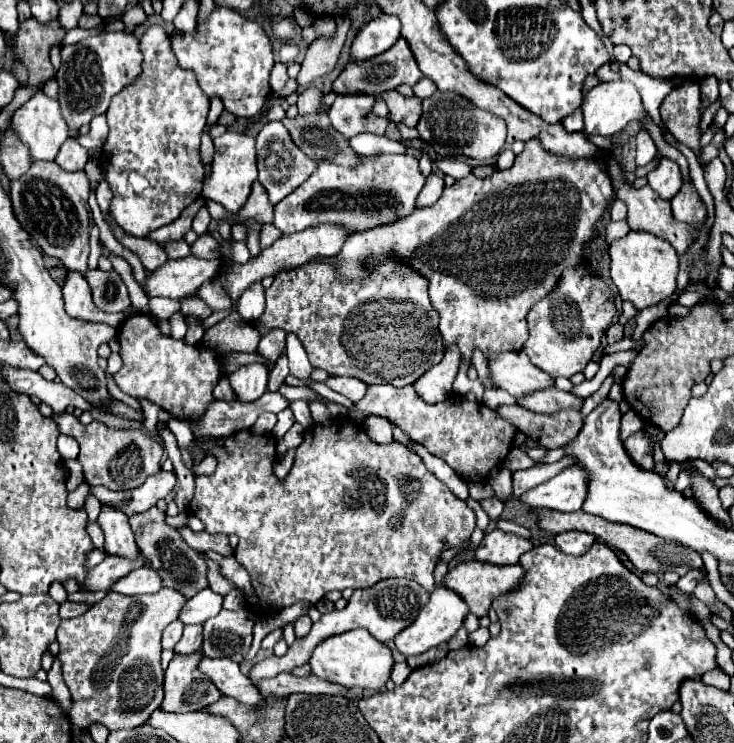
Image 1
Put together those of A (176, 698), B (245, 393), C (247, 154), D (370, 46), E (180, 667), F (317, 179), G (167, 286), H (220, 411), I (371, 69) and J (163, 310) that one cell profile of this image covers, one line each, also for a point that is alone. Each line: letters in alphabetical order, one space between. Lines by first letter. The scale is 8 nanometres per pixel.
A E
B
C
D
F
G
H
I
J

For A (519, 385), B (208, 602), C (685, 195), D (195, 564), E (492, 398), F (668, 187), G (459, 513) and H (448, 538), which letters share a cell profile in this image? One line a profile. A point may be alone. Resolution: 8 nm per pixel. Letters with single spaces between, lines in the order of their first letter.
A
B
C
D
E
F
G H

